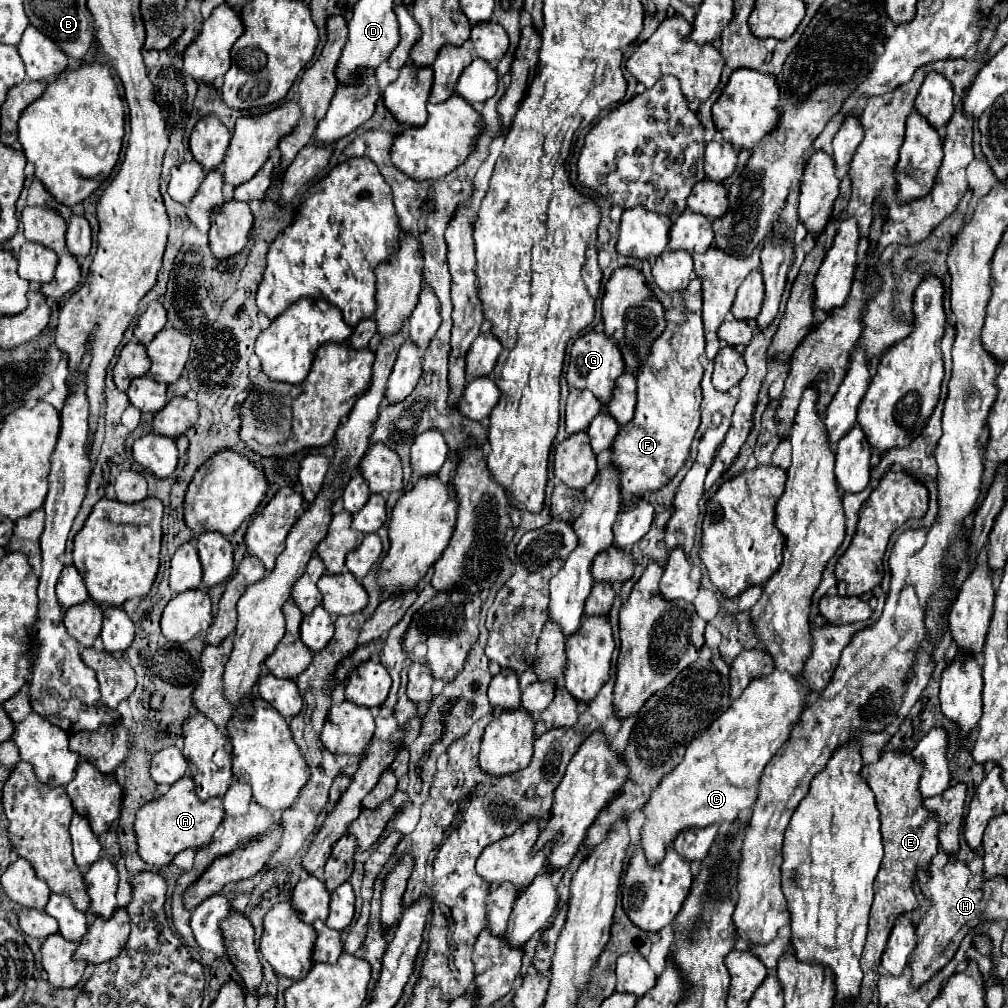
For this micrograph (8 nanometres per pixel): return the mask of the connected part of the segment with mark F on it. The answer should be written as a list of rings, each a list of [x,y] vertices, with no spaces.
[[[695,277],[687,289],[671,295],[671,305],[665,309],[665,333],[651,345],[647,361],[639,367],[635,415],[621,427],[611,447],[613,463],[621,473],[621,497],[625,503],[633,503],[635,497],[667,485],[689,455],[701,415],[701,357],[705,353],[701,307],[701,279]]]

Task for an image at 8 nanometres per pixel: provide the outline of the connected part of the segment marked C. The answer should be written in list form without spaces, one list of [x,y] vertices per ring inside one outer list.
[[[773,671],[769,677],[763,679],[753,679],[751,685],[743,691],[743,695],[731,703],[731,707],[711,723],[711,727],[699,735],[691,745],[687,747],[687,753],[683,761],[671,771],[663,781],[651,791],[651,797],[647,805],[643,807],[645,813],[645,823],[641,827],[641,849],[647,857],[647,865],[659,865],[661,859],[665,857],[665,849],[673,839],[685,831],[685,829],[695,829],[695,827],[707,827],[707,825],[721,825],[721,823],[731,823],[739,811],[751,809],[757,799],[757,789],[759,789],[759,779],[765,769],[765,765],[773,759],[777,749],[789,739],[791,729],[795,727],[805,699],[809,695],[809,687],[805,685],[803,679],[791,677],[787,671]]]

